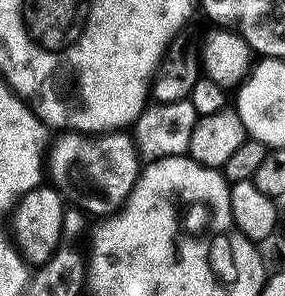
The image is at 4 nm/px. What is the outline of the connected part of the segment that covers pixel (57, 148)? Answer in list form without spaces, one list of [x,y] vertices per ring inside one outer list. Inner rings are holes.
[[[61,133],[57,140],[52,140],[47,151],[47,179],[70,204],[90,211],[96,217],[104,217],[120,211],[126,197],[137,183],[139,158],[134,140],[125,133]]]

